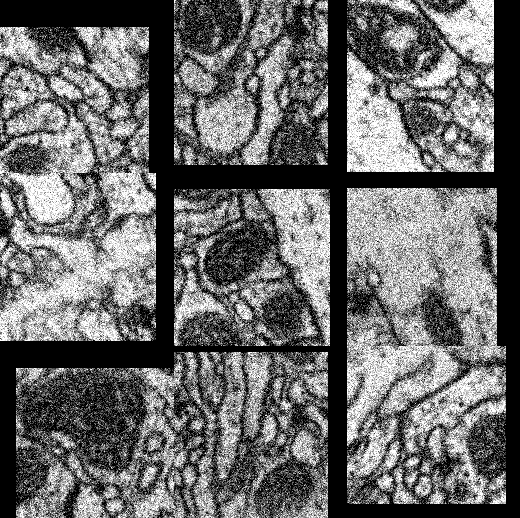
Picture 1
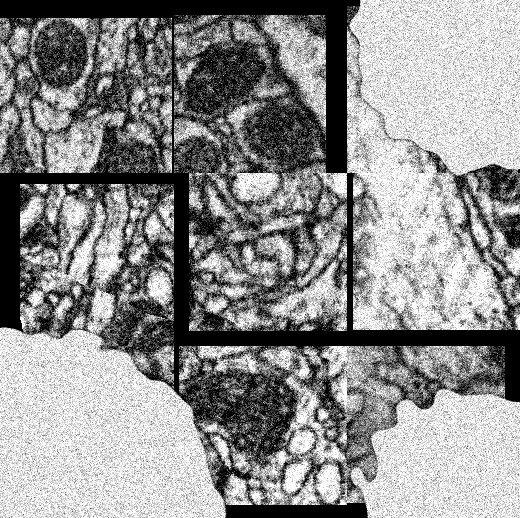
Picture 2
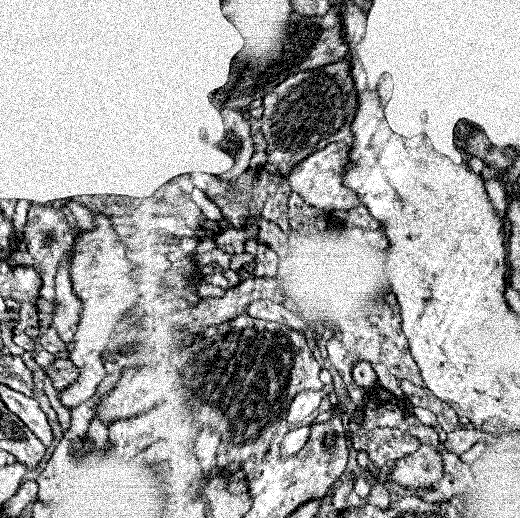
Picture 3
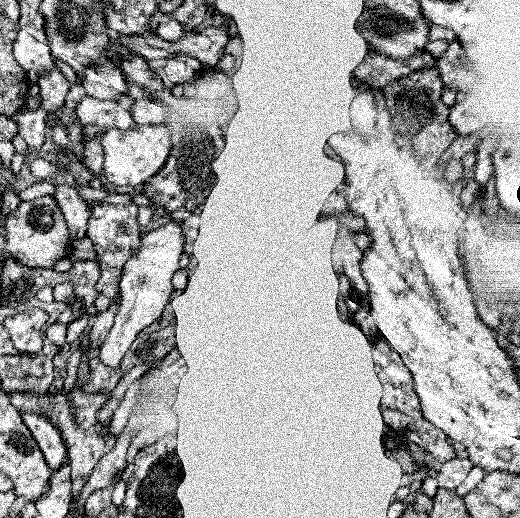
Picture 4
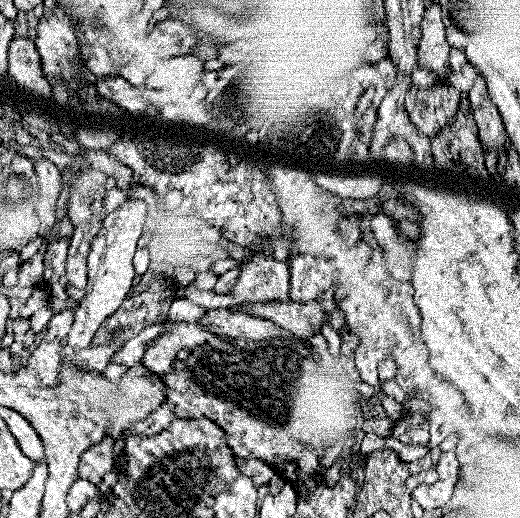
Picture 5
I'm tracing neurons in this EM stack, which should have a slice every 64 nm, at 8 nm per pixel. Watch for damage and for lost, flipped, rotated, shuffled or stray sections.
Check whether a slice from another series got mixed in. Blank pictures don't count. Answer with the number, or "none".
none

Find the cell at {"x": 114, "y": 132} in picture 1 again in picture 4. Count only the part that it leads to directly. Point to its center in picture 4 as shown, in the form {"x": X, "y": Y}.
{"x": 476, "y": 475}

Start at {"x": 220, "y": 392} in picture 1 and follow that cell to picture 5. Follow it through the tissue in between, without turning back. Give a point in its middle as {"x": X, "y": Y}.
{"x": 86, "y": 202}

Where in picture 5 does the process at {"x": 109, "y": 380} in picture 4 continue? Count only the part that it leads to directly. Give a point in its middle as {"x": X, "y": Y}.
{"x": 94, "y": 358}

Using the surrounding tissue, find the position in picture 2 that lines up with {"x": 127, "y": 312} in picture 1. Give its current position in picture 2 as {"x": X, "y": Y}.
{"x": 309, "y": 323}

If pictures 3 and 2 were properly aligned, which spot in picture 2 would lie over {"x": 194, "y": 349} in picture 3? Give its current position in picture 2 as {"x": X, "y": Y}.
{"x": 189, "y": 381}

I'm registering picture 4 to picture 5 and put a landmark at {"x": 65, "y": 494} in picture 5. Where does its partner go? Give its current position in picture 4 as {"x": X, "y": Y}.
{"x": 84, "y": 509}

